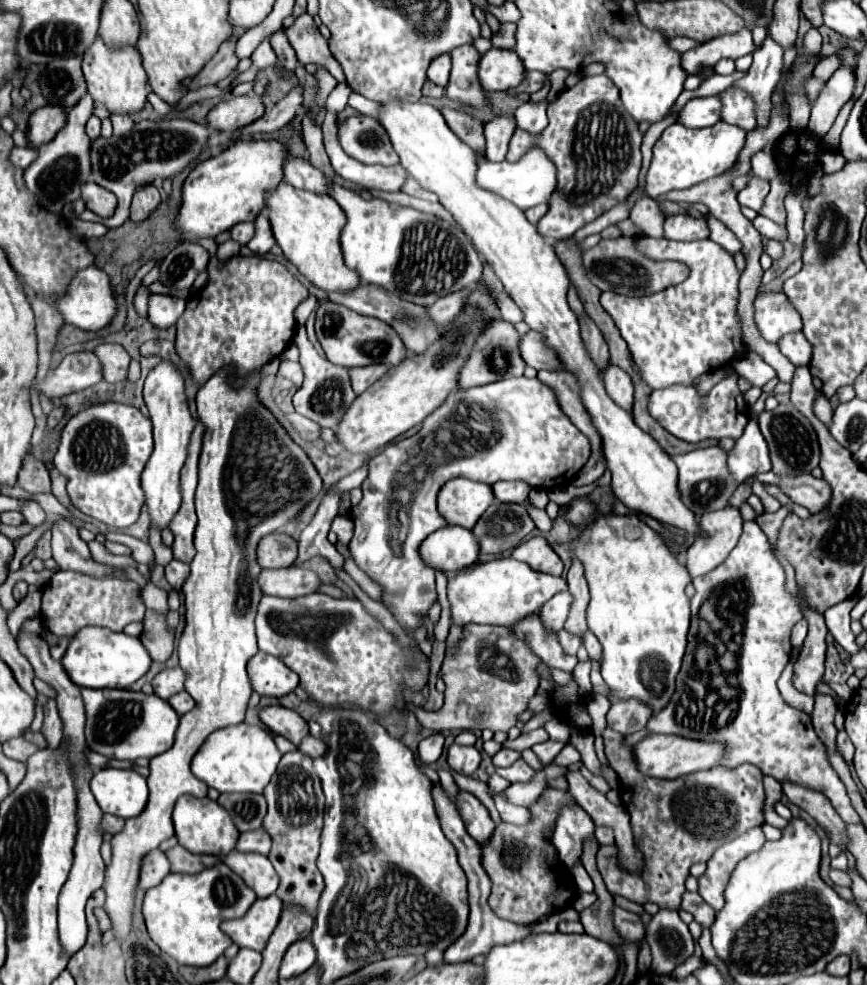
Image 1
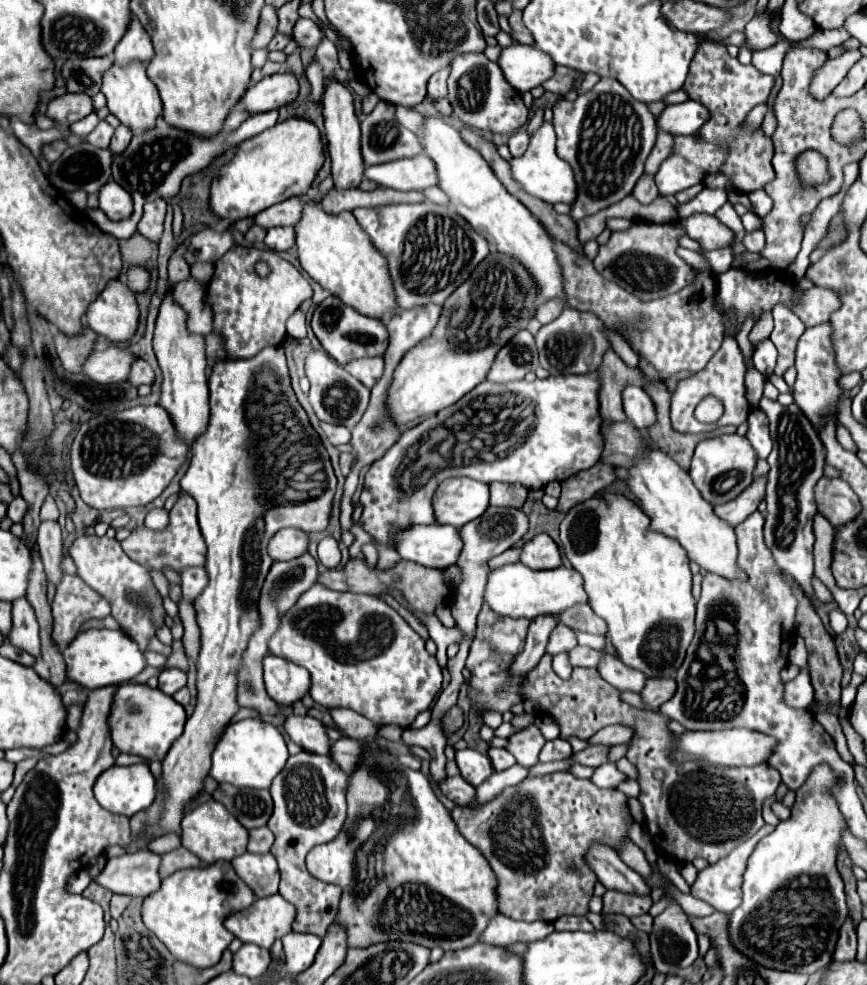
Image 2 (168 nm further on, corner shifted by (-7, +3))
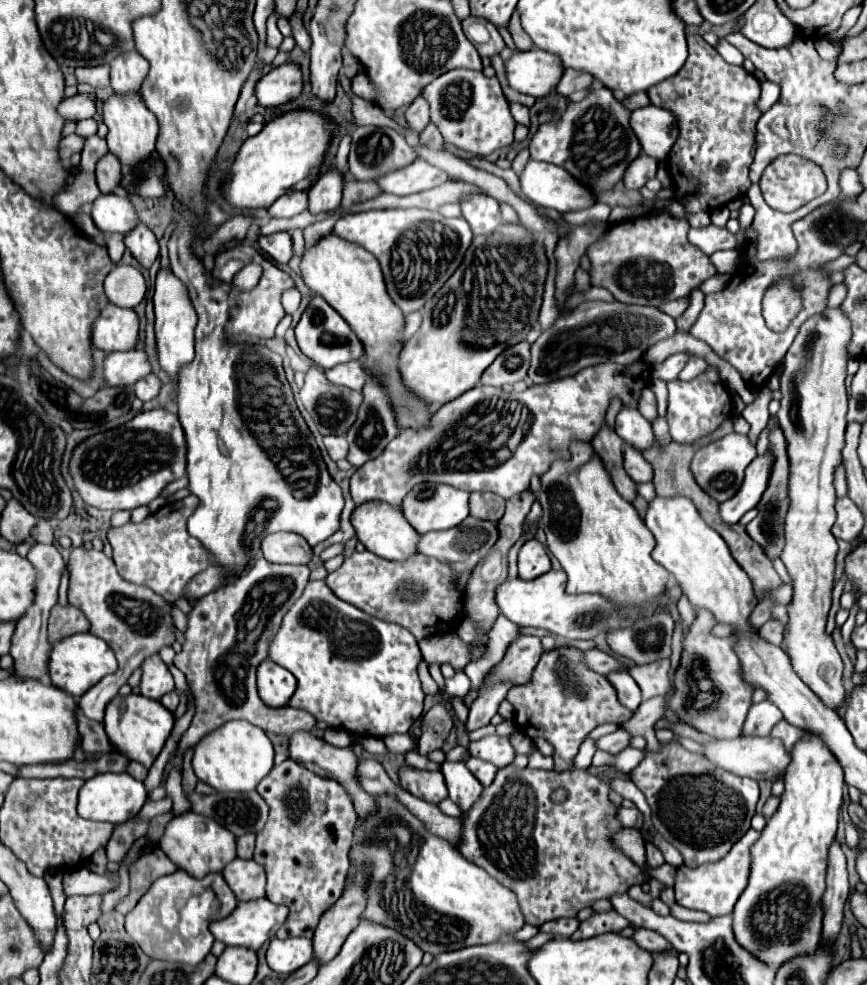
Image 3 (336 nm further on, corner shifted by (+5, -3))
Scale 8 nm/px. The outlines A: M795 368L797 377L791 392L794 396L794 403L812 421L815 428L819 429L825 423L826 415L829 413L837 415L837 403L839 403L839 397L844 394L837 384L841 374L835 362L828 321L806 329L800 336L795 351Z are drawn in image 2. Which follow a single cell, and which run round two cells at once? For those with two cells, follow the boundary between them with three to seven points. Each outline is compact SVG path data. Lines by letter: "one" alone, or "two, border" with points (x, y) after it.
A: one

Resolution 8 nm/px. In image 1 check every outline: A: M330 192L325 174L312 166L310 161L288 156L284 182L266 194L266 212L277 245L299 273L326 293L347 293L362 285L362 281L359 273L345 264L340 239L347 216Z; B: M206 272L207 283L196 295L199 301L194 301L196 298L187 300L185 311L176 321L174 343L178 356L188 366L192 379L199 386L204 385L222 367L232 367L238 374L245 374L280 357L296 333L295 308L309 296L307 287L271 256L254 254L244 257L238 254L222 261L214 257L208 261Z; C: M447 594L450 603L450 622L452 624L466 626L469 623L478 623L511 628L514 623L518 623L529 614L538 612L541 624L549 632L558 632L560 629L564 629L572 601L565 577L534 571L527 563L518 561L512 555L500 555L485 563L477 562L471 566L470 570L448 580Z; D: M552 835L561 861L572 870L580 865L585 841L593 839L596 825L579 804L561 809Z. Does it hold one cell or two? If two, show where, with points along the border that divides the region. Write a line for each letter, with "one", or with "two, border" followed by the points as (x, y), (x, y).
A: two, border (284, 182), (286, 181), (297, 188), (329, 196)
B: one
C: two, border (567, 590), (553, 594), (538, 611)
D: one

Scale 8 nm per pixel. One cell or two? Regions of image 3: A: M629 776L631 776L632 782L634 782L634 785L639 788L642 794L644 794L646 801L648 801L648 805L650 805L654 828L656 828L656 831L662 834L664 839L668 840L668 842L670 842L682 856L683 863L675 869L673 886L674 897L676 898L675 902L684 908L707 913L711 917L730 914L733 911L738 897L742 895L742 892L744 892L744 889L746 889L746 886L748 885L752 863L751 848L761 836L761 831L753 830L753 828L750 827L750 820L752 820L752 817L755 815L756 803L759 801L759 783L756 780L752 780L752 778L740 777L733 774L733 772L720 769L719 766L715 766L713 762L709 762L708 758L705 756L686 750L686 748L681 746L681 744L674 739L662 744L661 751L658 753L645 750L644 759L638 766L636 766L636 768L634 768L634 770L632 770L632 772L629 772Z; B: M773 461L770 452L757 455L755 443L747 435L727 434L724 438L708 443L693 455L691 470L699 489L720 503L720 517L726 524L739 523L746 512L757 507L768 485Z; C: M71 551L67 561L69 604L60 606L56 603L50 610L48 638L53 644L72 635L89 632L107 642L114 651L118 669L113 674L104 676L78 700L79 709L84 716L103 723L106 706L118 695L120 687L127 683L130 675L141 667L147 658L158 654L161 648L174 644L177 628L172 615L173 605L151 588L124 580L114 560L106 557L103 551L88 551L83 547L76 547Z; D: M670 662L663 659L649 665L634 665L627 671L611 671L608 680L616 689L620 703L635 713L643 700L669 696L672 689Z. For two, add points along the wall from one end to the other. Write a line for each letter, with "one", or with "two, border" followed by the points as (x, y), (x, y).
A: two, border (750, 828), (731, 846), (722, 858), (704, 862), (694, 867), (682, 863)
B: two, border (756, 454), (745, 468), (744, 477), (737, 491), (720, 503)
C: two, border (69, 604), (76, 607), (83, 614), (89, 624), (89, 631)
D: two, border (627, 670), (639, 688), (640, 696), (643, 699)

